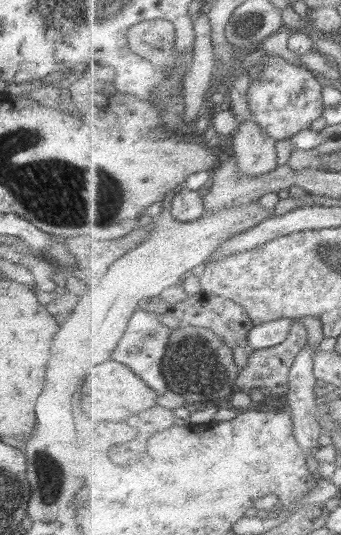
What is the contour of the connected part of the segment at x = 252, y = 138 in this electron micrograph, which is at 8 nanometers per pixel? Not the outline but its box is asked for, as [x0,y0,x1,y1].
[234,97,278,177]

